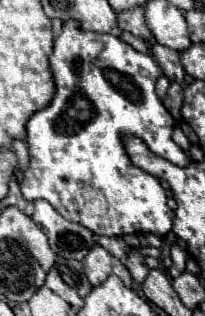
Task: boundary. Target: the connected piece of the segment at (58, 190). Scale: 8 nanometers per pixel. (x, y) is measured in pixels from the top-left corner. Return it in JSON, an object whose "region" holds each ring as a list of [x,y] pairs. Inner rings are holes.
{"region":[[[65,22],[63,32],[53,42],[49,56],[49,68],[55,82],[53,100],[33,112],[27,122],[27,144],[29,144],[29,166],[23,172],[21,192],[25,200],[47,200],[67,220],[77,222],[99,236],[125,236],[125,234],[155,234],[165,238],[173,226],[173,210],[167,206],[167,196],[157,178],[135,168],[121,142],[121,134],[147,136],[147,144],[159,156],[171,160],[177,166],[187,166],[189,156],[173,142],[171,134],[175,128],[173,116],[163,106],[155,92],[155,82],[161,76],[161,68],[149,54],[133,50],[129,44],[113,34],[83,32],[75,22]]]}

